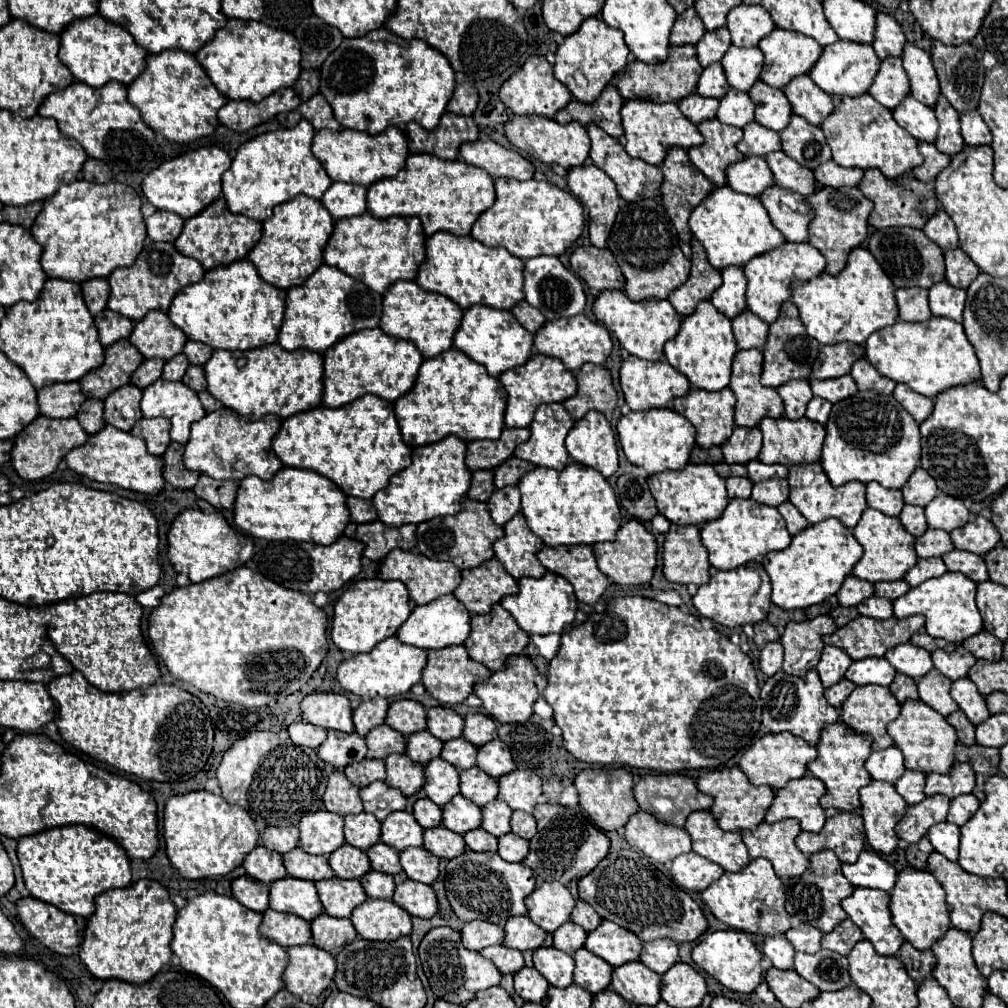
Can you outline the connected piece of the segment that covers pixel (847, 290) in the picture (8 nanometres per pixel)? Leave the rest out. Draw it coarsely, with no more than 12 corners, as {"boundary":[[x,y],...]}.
{"boundary":[[855,247],[839,275],[793,287],[819,343],[865,343],[897,321],[893,283]]}

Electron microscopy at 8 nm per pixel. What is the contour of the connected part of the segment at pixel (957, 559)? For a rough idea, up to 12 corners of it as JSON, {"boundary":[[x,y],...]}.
{"boundary":[[953,549],[943,559],[947,571],[959,571],[971,581],[989,579],[977,553]]}

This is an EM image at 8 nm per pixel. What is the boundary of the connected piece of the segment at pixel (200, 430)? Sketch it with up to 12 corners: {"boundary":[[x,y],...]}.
{"boundary":[[227,407],[191,425],[183,463],[213,479],[269,479],[281,421]]}

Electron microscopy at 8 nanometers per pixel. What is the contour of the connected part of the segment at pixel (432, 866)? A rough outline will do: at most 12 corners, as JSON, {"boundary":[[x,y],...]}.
{"boundary":[[427,849],[401,851],[401,867],[409,879],[431,885],[439,857]]}

